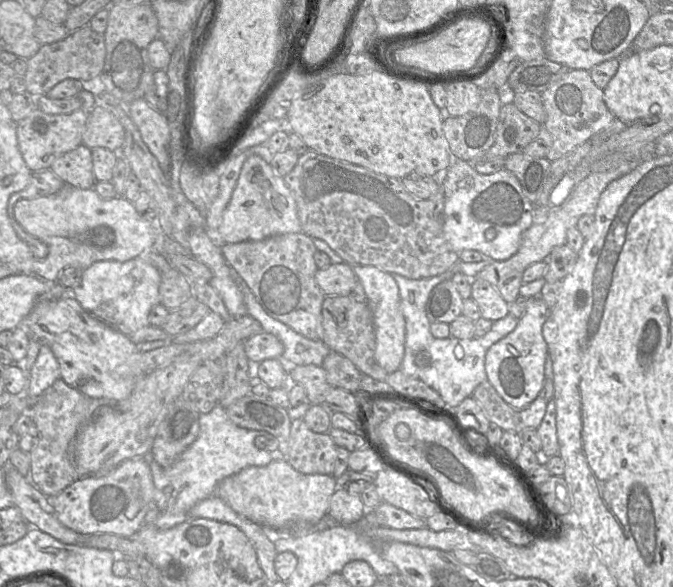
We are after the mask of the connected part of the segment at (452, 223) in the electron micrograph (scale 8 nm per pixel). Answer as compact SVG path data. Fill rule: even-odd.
M454 160L453 163L450 165L450 167L441 175L440 178L441 178L441 186L443 188L445 195L444 225L443 225L444 236L446 240L451 244L453 249L457 253L461 253L464 250L476 250L482 253L484 255L484 258L496 261L505 261L511 258L513 255L515 255L520 248L523 233L528 228L530 228L532 224L535 222L534 203L530 202L524 195L520 183L518 179L515 177L515 175L513 175L510 171L508 171L505 168L502 168L501 170L489 175L483 175L475 170L475 167L471 162L463 160ZM489 228L494 228L496 230L496 237L492 241L488 241L485 238L485 231Z

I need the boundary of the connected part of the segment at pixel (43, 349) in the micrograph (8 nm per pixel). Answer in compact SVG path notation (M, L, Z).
M41 345L34 365L28 370L27 396L38 399L59 378L61 369L57 358L49 346Z

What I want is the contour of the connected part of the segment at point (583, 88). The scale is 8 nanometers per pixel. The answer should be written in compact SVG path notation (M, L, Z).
M570 70L566 76L551 85L541 95L546 111L543 128L551 137L551 147L546 156L550 162L589 141L615 119L604 103L603 89L594 84L589 71L586 70Z

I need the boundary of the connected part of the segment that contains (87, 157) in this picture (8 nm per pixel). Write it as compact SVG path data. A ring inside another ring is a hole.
M84 144L57 158L50 169L65 184L80 189L94 187L92 149Z

